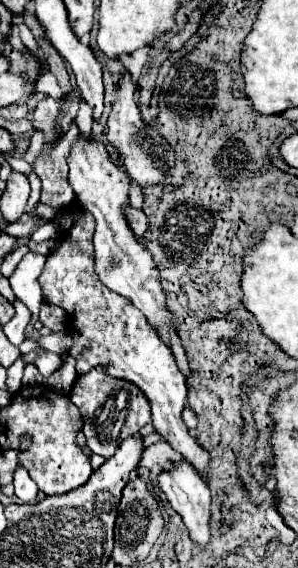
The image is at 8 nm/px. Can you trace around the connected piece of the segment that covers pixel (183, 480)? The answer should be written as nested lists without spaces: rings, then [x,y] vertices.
[[[185,459],[181,461],[173,461],[173,465],[165,471],[159,473],[157,477],[157,489],[165,495],[165,499],[169,501],[169,505],[181,515],[183,523],[189,529],[189,535],[195,543],[205,545],[211,539],[209,533],[209,505],[211,505],[211,495],[209,495],[209,487],[205,483],[205,479],[201,477],[201,473]]]

